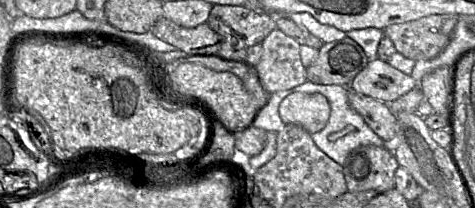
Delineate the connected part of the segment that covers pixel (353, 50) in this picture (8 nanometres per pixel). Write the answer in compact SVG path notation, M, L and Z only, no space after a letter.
M350 38L324 43L317 59L306 68L307 81L317 85L351 86L354 78L367 66L369 59L362 47Z

